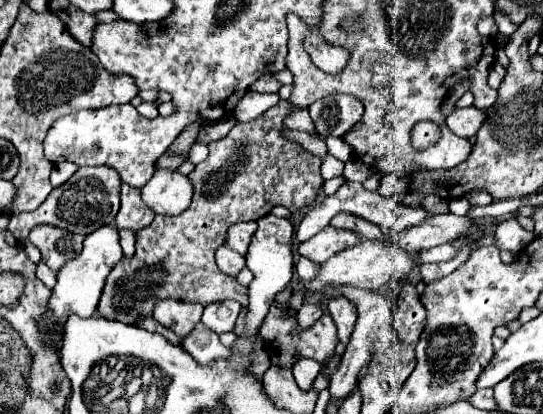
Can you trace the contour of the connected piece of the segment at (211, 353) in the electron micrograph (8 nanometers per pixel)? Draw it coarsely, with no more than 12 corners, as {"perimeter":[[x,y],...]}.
{"perimeter":[[201,322],[181,346],[201,364],[229,358],[219,336]]}

